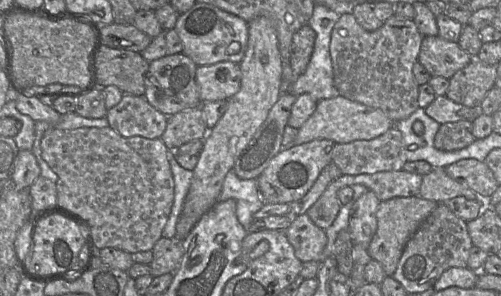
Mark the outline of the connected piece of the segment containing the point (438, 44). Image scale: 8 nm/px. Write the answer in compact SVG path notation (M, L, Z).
M424 36L422 39L418 62L431 76L450 79L457 71L466 67L472 58L457 42L440 36Z

